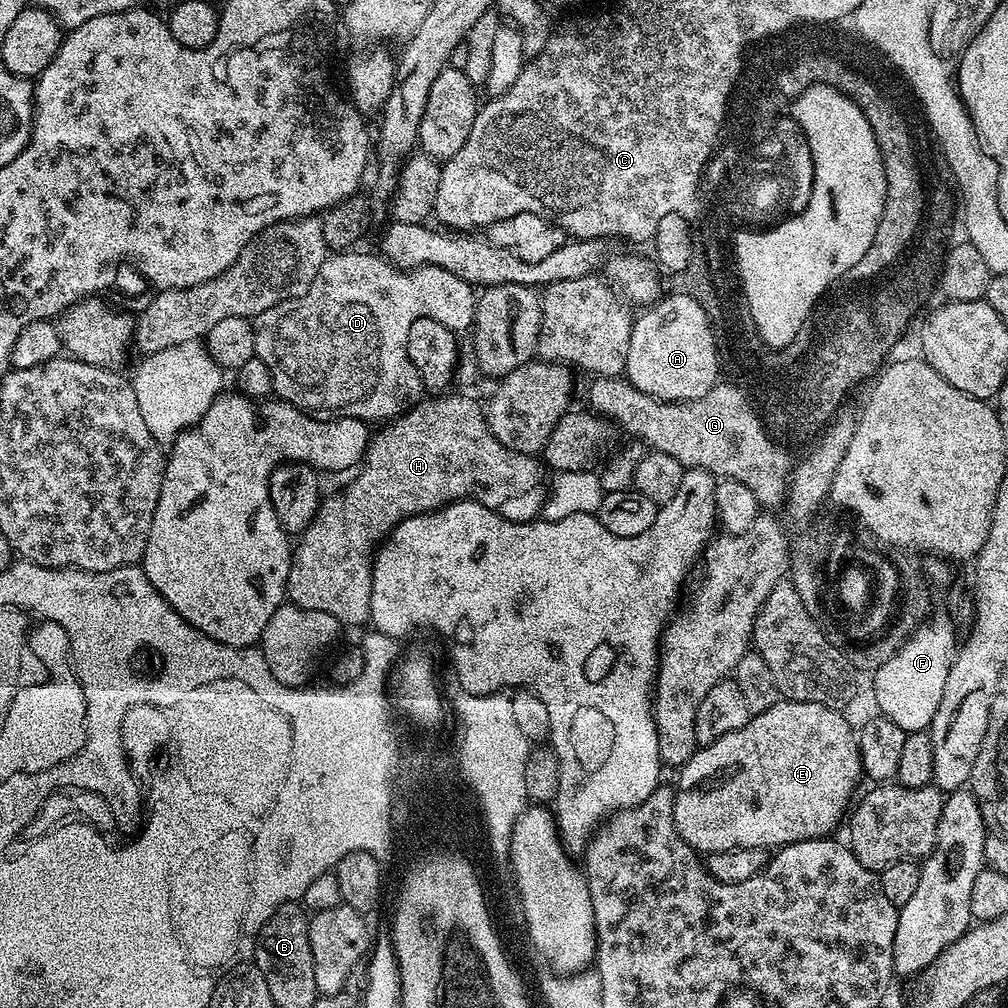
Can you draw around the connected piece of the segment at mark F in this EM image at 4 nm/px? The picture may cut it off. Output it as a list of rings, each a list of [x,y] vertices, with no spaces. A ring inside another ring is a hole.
[[[937,618],[936,624],[928,624],[924,633],[906,642],[906,646],[871,677],[879,715],[890,718],[894,726],[902,726],[906,733],[923,732],[932,727],[934,710],[938,710],[938,702],[942,702],[942,690],[946,690],[946,678],[958,651],[952,642],[958,636],[956,627],[954,620]]]

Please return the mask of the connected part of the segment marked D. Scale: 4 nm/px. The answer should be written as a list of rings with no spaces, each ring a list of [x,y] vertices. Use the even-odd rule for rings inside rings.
[[[345,250],[332,255],[322,262],[317,277],[311,283],[306,294],[295,300],[282,301],[272,309],[266,310],[254,320],[254,342],[256,343],[256,356],[270,366],[270,378],[272,379],[272,391],[279,399],[287,400],[289,404],[300,408],[309,414],[339,414],[340,416],[353,416],[365,422],[380,420],[379,422],[391,422],[397,416],[409,412],[415,404],[420,403],[426,389],[422,378],[418,378],[418,370],[414,370],[414,362],[410,362],[410,354],[406,350],[406,338],[410,334],[410,326],[418,322],[418,318],[434,318],[434,322],[442,322],[450,331],[457,334],[467,333],[472,327],[476,317],[476,297],[473,285],[466,283],[458,274],[450,274],[450,270],[442,270],[438,266],[424,265],[422,268],[405,270],[388,263],[383,255],[371,256],[368,252],[356,252],[357,250]]]

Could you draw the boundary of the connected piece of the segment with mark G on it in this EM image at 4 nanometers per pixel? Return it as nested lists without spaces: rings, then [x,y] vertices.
[[[597,376],[589,381],[587,407],[612,420],[621,433],[637,436],[653,452],[678,458],[685,469],[701,468],[713,477],[742,482],[761,509],[776,510],[772,508],[785,503],[794,460],[766,427],[761,413],[752,409],[743,387],[718,382],[702,398],[670,402],[642,394],[620,376]]]

